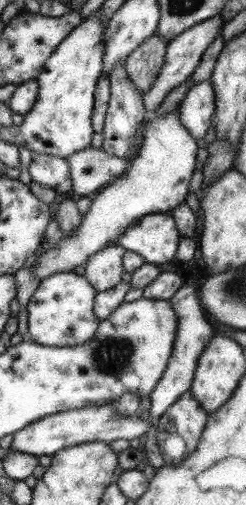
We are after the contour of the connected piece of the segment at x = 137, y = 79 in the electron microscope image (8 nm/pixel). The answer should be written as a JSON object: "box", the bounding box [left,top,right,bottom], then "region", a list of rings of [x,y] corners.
{"box":[124,34,166,92],"region":[[[157,34],[149,36],[125,60],[124,68],[134,88],[148,92],[164,66],[166,44]]]}

